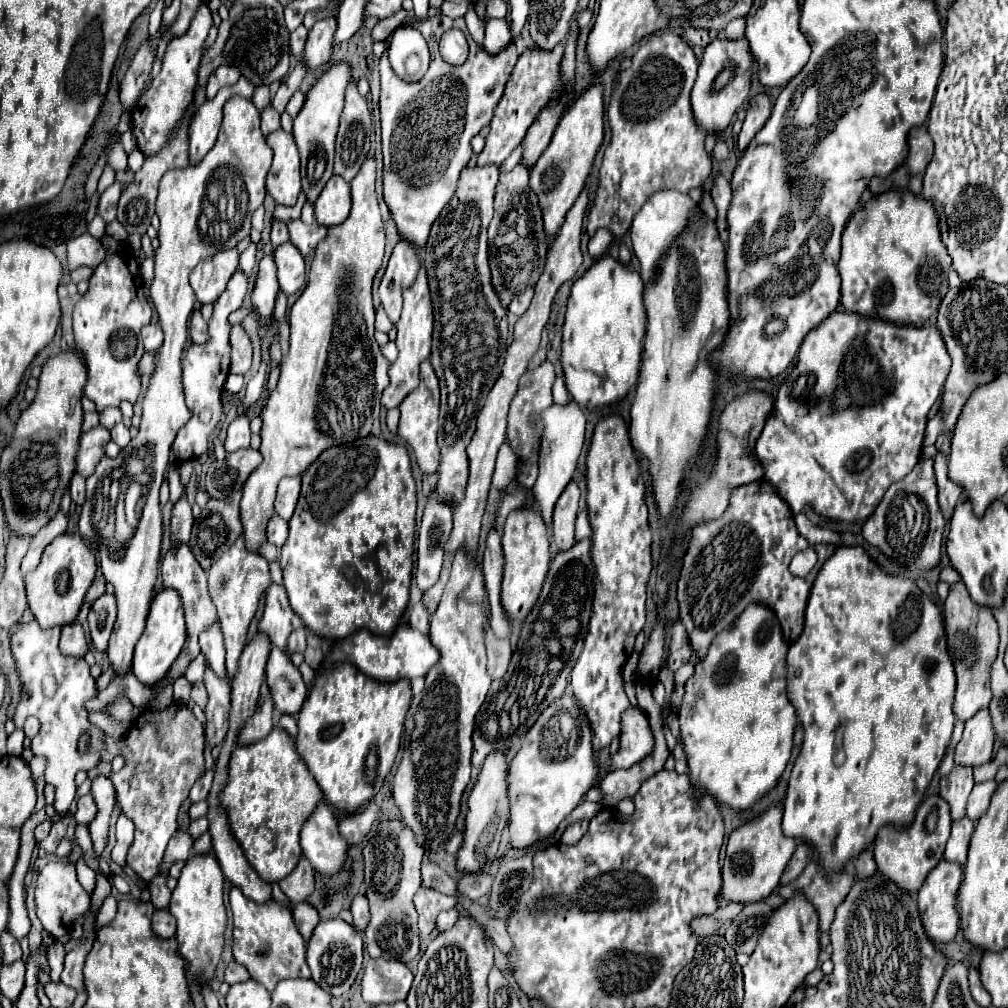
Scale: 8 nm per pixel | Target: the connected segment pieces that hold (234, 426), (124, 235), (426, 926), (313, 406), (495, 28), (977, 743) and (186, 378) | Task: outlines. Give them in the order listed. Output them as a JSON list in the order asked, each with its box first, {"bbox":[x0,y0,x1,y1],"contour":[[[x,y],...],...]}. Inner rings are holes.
[{"bbox":[225,414,251,452],"contour":[[[241,414],[237,416],[227,430],[227,440],[225,440],[225,450],[233,452],[237,448],[249,448],[251,440],[251,428],[249,428],[249,416]]]},{"bbox":[105,219,128,242],"contour":[[[115,219],[106,226],[105,233],[107,236],[111,236],[118,242],[124,242],[128,238],[128,232],[125,230],[124,226],[117,219]]]},{"bbox":[415,886,457,940],"contour":[[[421,886],[415,894],[415,906],[419,912],[419,930],[421,940],[427,938],[435,930],[435,918],[441,910],[449,910],[457,904],[455,896],[445,896],[433,888]]]},{"bbox":[241,158,389,552],"contour":[[[367,158],[359,170],[359,174],[351,182],[351,196],[353,208],[345,222],[331,226],[325,240],[319,242],[315,250],[315,258],[309,272],[309,282],[297,302],[291,306],[289,312],[289,348],[281,358],[281,376],[279,384],[273,390],[263,418],[261,428],[261,448],[263,462],[259,468],[251,472],[243,486],[243,500],[241,500],[241,522],[243,522],[243,536],[245,546],[253,552],[267,542],[267,522],[273,516],[273,502],[277,494],[277,486],[281,478],[303,474],[319,456],[331,446],[347,444],[357,438],[365,438],[371,432],[375,416],[379,416],[381,408],[381,392],[387,386],[387,370],[389,362],[381,354],[379,344],[375,340],[375,308],[371,298],[371,286],[375,272],[383,260],[385,248],[385,232],[383,220],[375,196],[375,160]]]},{"bbox":[483,20,513,54],"contour":[[[487,20],[485,22],[485,42],[483,46],[491,50],[491,54],[499,54],[513,42],[509,22],[507,20]]]},{"bbox":[955,710,995,766],"contour":[[[979,710],[965,722],[965,732],[955,750],[955,764],[981,766],[993,758],[995,730],[989,710]]]},{"bbox":[173,270,247,462],"contour":[[[237,270],[229,284],[227,290],[219,296],[219,300],[215,302],[215,310],[213,316],[209,320],[209,332],[211,332],[211,340],[205,344],[191,344],[183,358],[181,358],[181,380],[183,380],[183,392],[185,392],[185,400],[187,406],[193,410],[191,420],[177,432],[177,438],[173,442],[173,452],[177,456],[179,462],[185,460],[193,460],[199,458],[201,454],[207,452],[209,448],[209,438],[213,436],[213,432],[217,430],[217,424],[221,422],[223,416],[223,406],[221,406],[221,390],[223,384],[227,380],[229,374],[229,354],[231,354],[231,342],[229,342],[229,314],[235,312],[237,308],[241,308],[243,300],[247,294],[247,276]]]}]

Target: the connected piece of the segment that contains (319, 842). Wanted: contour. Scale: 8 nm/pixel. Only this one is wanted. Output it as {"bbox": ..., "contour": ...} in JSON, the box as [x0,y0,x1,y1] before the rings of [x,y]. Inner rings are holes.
{"bbox":[301,804,347,874],"contour":[[[319,804],[301,828],[301,850],[321,874],[335,874],[345,864],[347,842],[337,830],[329,804]]]}

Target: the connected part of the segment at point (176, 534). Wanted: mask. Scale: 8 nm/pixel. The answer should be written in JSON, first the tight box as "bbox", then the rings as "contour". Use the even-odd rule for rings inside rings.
{"bbox":[171,494,193,548],"contour":[[[186,494],[179,502],[175,502],[171,510],[171,548],[177,544],[189,542],[191,536],[191,526],[193,526],[193,514],[191,514],[191,504],[187,500]]]}

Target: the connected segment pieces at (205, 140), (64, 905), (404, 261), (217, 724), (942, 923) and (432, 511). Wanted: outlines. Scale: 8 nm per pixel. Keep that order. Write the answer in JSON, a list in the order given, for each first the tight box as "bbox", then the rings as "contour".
[{"bbox":[189,76,255,164],"contour":[[[241,76],[237,84],[227,86],[223,90],[217,92],[217,96],[213,100],[207,100],[195,114],[191,128],[189,128],[189,156],[191,156],[191,164],[197,164],[203,160],[203,156],[215,146],[220,130],[223,107],[225,102],[233,96],[233,94],[249,94],[253,96],[255,86]]]},{"bbox":[35,860,91,940],"contour":[[[51,860],[39,874],[37,890],[35,890],[35,902],[37,902],[37,916],[43,924],[43,928],[57,940],[61,940],[71,924],[81,918],[89,910],[91,896],[83,890],[83,886],[77,880],[75,862],[69,860]]]},{"bbox":[379,240,419,322],"contour":[[[401,240],[393,248],[387,270],[379,284],[379,296],[383,308],[393,322],[397,322],[401,314],[401,292],[403,288],[407,288],[407,284],[411,284],[411,280],[415,280],[417,272],[419,272],[417,250],[409,242]]]},{"bbox":[203,664,231,746],"contour":[[[209,664],[205,666],[203,682],[209,692],[209,702],[205,708],[207,714],[205,738],[211,746],[217,746],[225,740],[227,734],[229,712],[231,712],[231,682],[229,678],[219,678]]]},{"bbox":[919,860,963,944],"contour":[[[941,860],[937,864],[935,870],[929,872],[927,880],[923,882],[921,890],[919,890],[919,914],[921,914],[921,922],[923,922],[923,928],[929,936],[931,942],[935,944],[947,944],[955,938],[957,930],[959,930],[959,912],[955,908],[955,898],[957,898],[957,890],[959,890],[959,884],[963,880],[963,870],[959,864],[955,862],[947,862],[947,860]]]},{"bbox":[417,496,453,592],"contour":[[[429,496],[419,526],[419,550],[417,550],[417,586],[425,592],[439,580],[443,564],[441,540],[451,534],[453,514],[449,506],[443,506]]]}]

